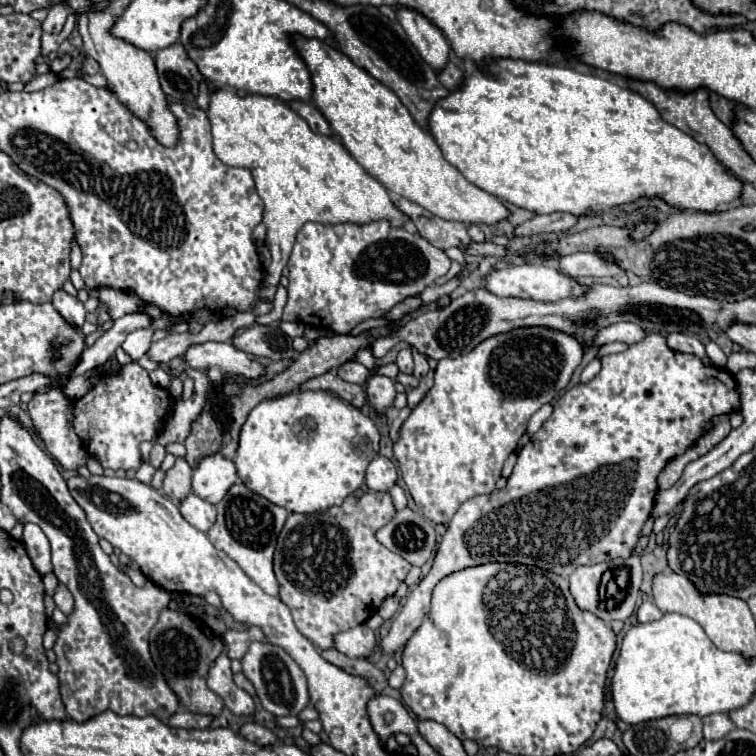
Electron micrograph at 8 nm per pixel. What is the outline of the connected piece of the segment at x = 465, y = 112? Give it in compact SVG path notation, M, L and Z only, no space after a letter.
M510 58L494 60L488 64L488 74L484 74L482 70L476 70L472 76L464 78L464 86L460 90L452 92L448 98L440 100L434 106L428 124L430 124L430 132L432 132L434 140L438 142L444 158L452 166L456 166L466 176L468 182L490 192L496 198L502 198L504 202L510 202L518 208L526 208L536 214L568 212L576 218L600 216L602 210L606 210L606 208L630 204L630 202L636 202L638 198L660 198L668 206L678 208L678 210L698 210L698 212L706 212L706 214L716 214L718 204L728 204L728 202L738 200L742 196L742 180L736 178L726 166L722 166L708 146L696 142L692 136L688 136L682 130L678 130L676 126L664 122L660 118L658 110L652 106L652 102L648 102L646 98L642 98L640 94L636 94L634 90L630 90L622 84L616 84L608 78L598 76L598 74L576 72L570 66L564 68L564 66L552 66L552 64L542 64L542 62L510 60Z

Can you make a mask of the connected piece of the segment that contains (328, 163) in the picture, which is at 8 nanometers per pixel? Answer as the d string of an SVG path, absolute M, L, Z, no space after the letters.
M218 88L210 94L206 116L212 124L214 154L226 166L248 168L254 176L258 196L264 200L264 224L268 228L266 246L270 248L272 262L262 278L260 300L274 300L294 238L306 222L340 224L386 218L392 226L402 226L408 220L408 216L394 206L386 188L350 156L340 140L314 134L306 120L280 98L242 98L236 90Z

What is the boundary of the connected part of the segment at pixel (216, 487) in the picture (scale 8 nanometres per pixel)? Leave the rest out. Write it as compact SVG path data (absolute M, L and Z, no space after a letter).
M220 452L204 458L192 472L192 492L202 500L216 504L238 480L236 464Z

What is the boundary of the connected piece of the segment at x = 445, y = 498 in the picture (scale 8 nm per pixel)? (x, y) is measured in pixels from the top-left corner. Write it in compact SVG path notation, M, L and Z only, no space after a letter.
M528 326L496 334L460 358L444 358L438 362L434 386L404 420L400 436L394 442L394 456L400 462L408 492L428 520L434 524L446 524L468 498L496 490L502 464L510 452L516 450L530 416L540 406L558 398L560 390L568 386L576 366L582 362L584 352L584 342L572 334L546 326Z

